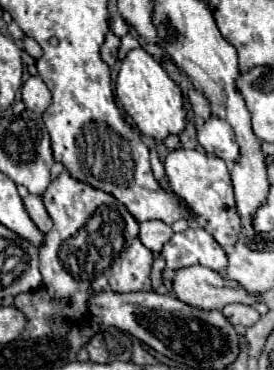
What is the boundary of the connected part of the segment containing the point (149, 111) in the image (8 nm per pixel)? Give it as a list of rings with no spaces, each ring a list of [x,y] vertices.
[[[131,49],[121,63],[115,93],[125,113],[137,123],[139,131],[153,139],[167,135],[179,135],[185,129],[185,109],[181,105],[181,89],[169,79],[159,61],[155,61],[145,49]]]

